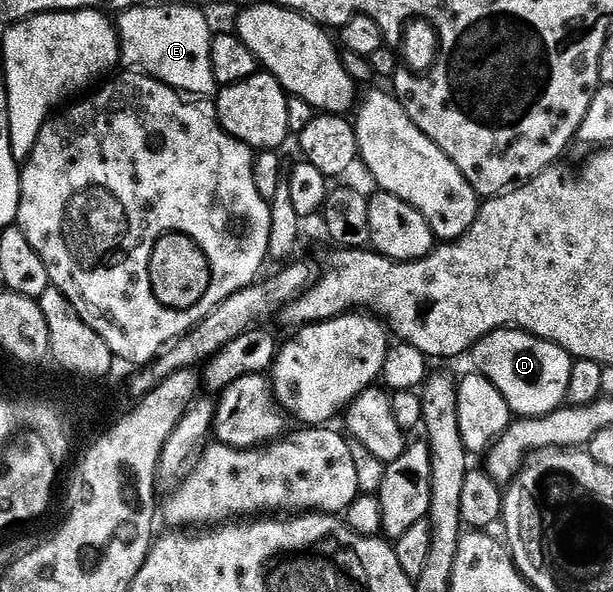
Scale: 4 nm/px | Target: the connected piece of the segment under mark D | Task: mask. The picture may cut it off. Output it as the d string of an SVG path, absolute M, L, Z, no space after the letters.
M514 329L494 331L475 342L475 346L469 352L469 359L475 362L474 370L478 374L484 375L489 381L493 381L493 385L497 385L501 397L505 397L509 405L512 416L525 419L541 417L559 410L568 402L567 391L570 389L573 357L556 343L550 343L548 339L538 339L536 335L530 335L527 331Z

